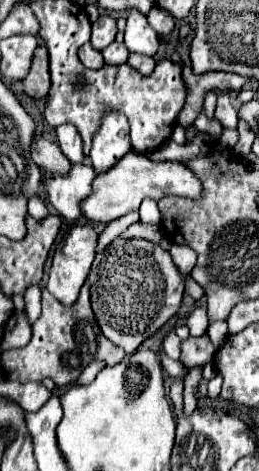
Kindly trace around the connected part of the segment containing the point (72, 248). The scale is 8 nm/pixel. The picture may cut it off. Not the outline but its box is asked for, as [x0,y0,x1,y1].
[46,225,98,305]

